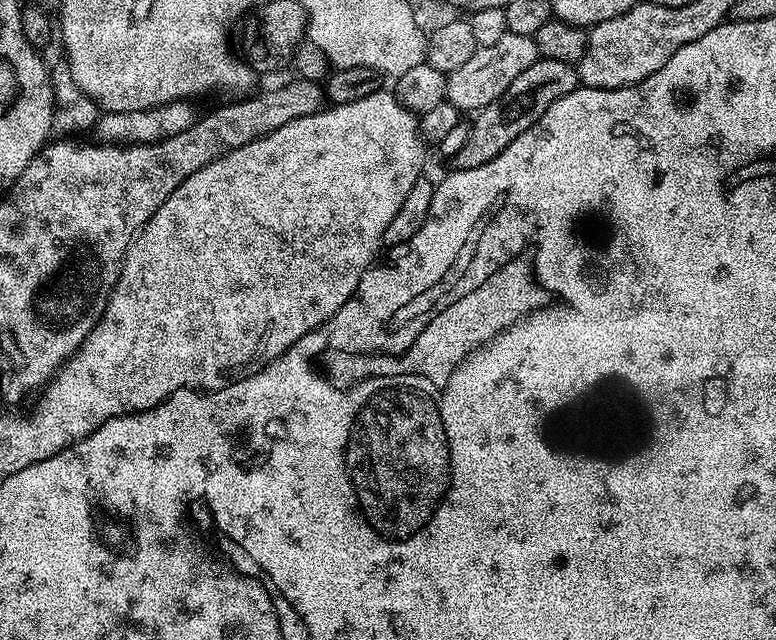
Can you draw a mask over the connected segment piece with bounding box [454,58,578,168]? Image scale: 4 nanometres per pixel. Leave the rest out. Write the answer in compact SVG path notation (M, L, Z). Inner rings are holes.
M543 58L536 60L530 70L522 70L522 74L510 82L506 94L475 113L473 120L476 121L471 121L466 146L462 146L454 157L455 167L473 168L498 158L498 154L502 154L502 150L506 150L506 146L518 138L518 134L530 130L530 126L534 126L534 122L538 122L538 118L542 118L542 114L546 114L546 110L550 110L558 98L566 98L566 94L573 92L577 86L578 72L573 65Z

